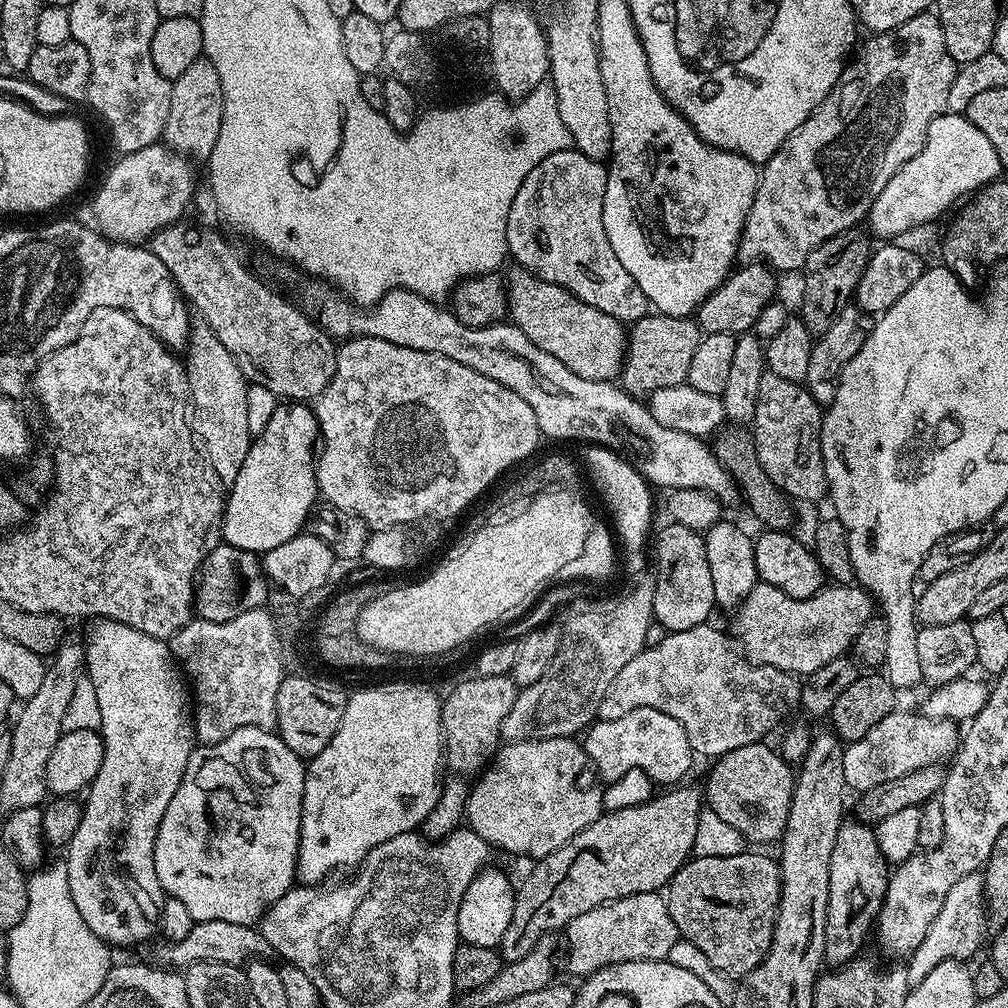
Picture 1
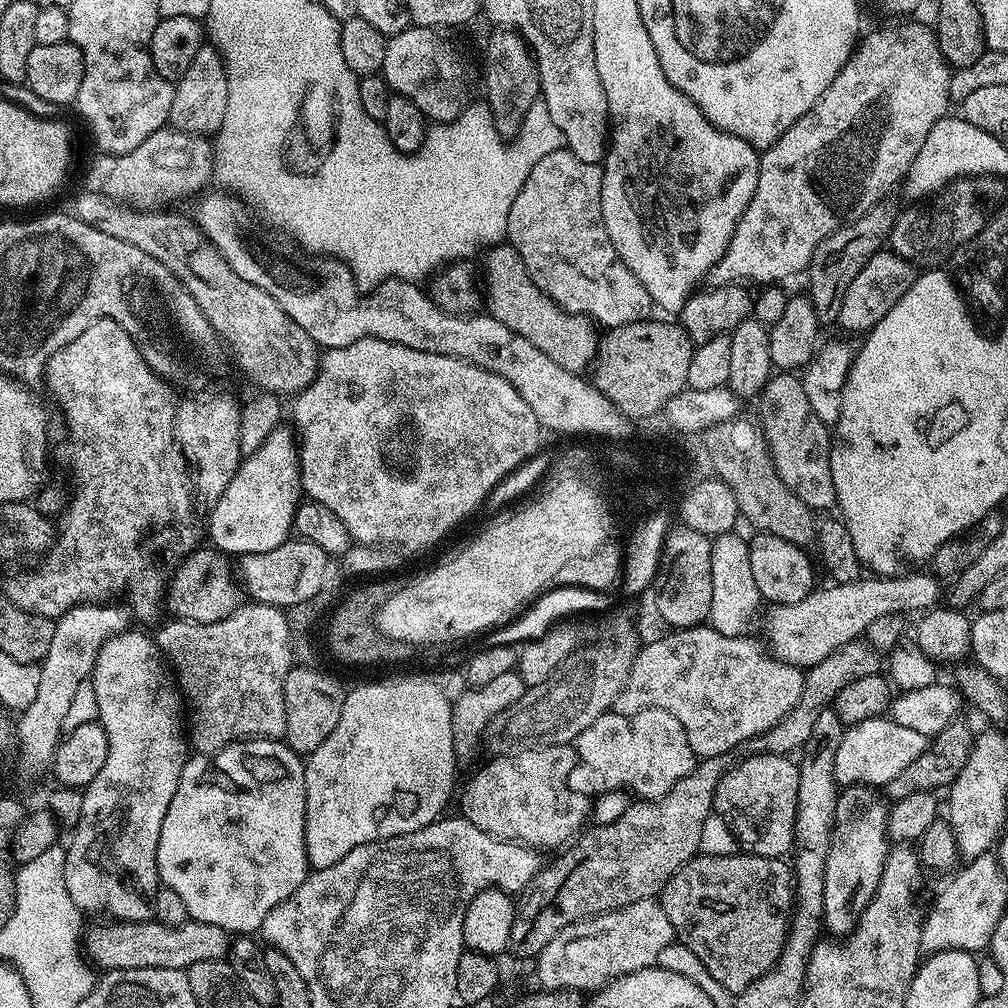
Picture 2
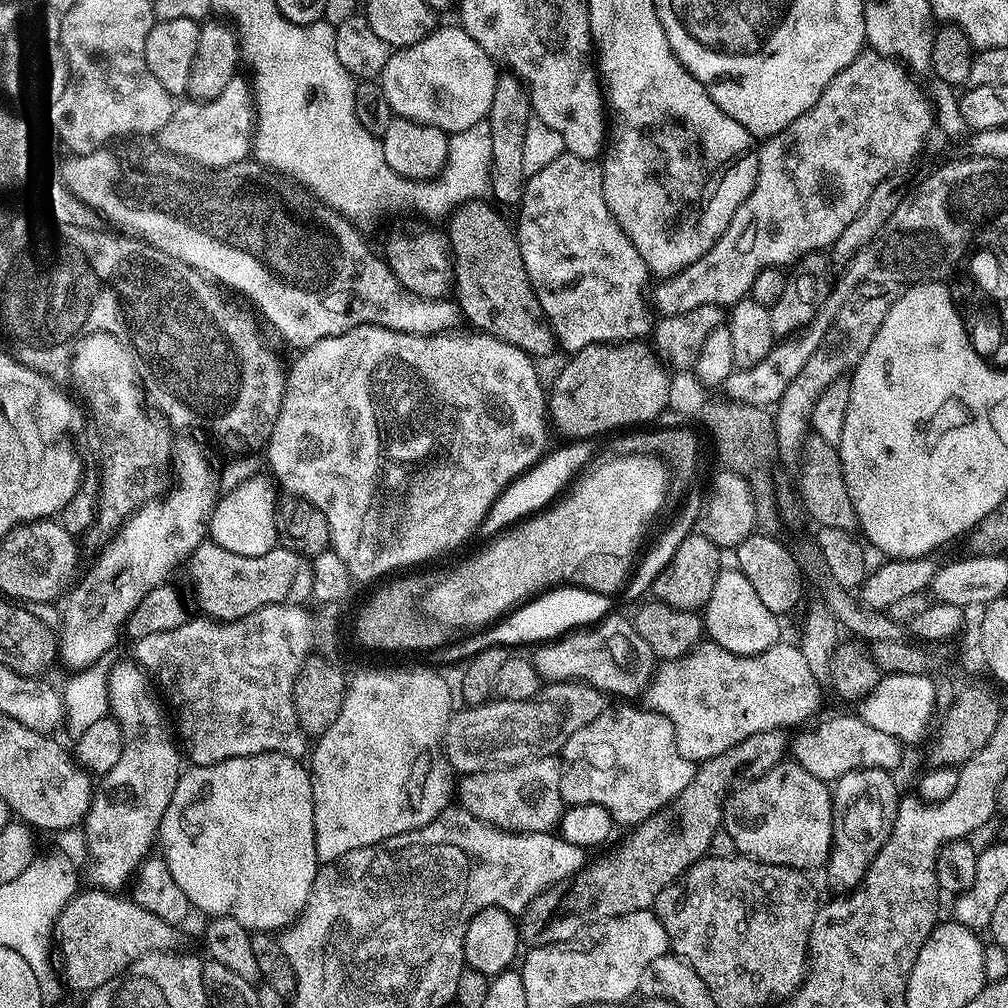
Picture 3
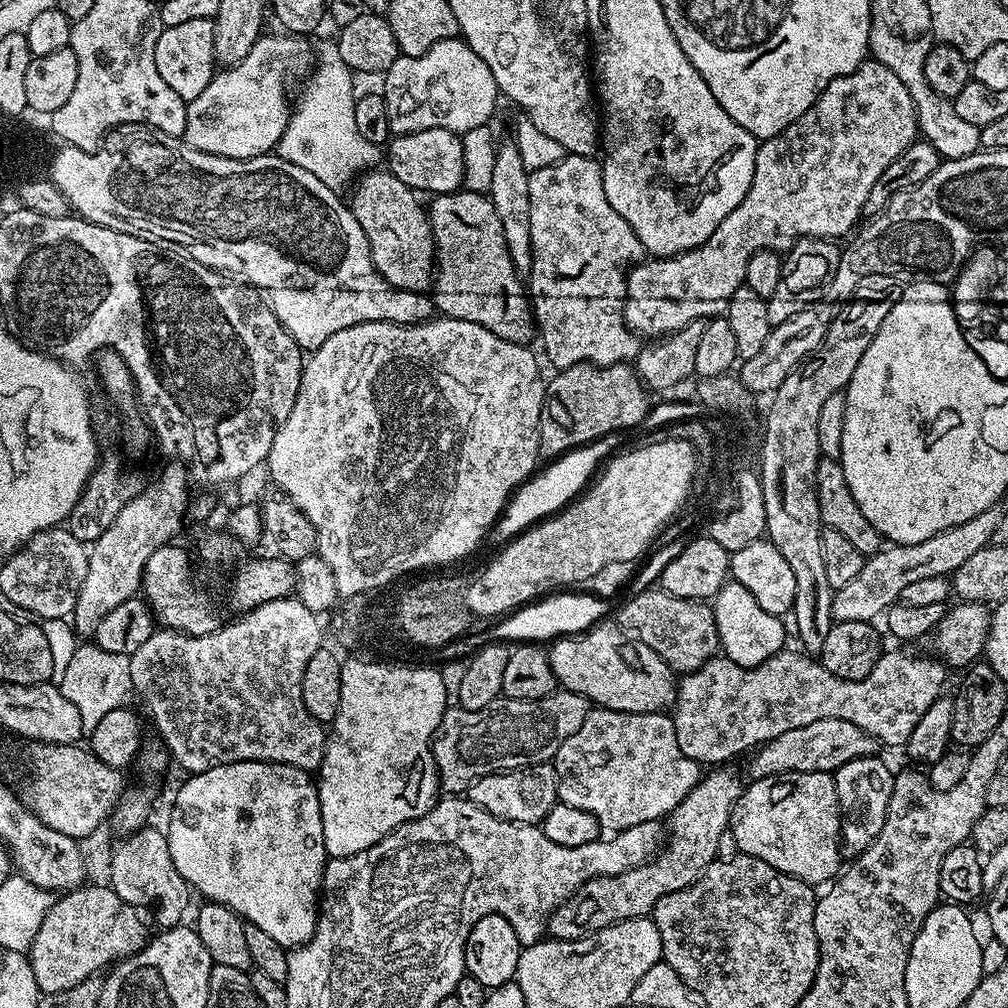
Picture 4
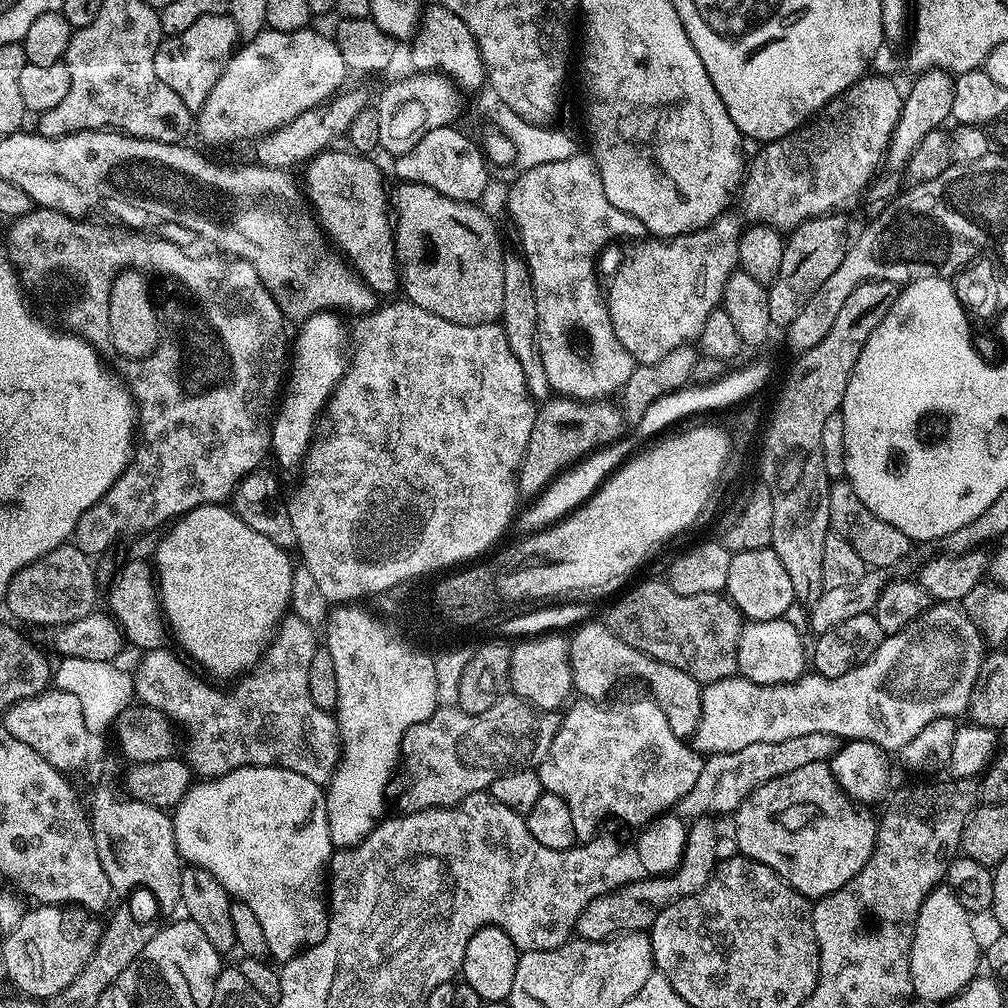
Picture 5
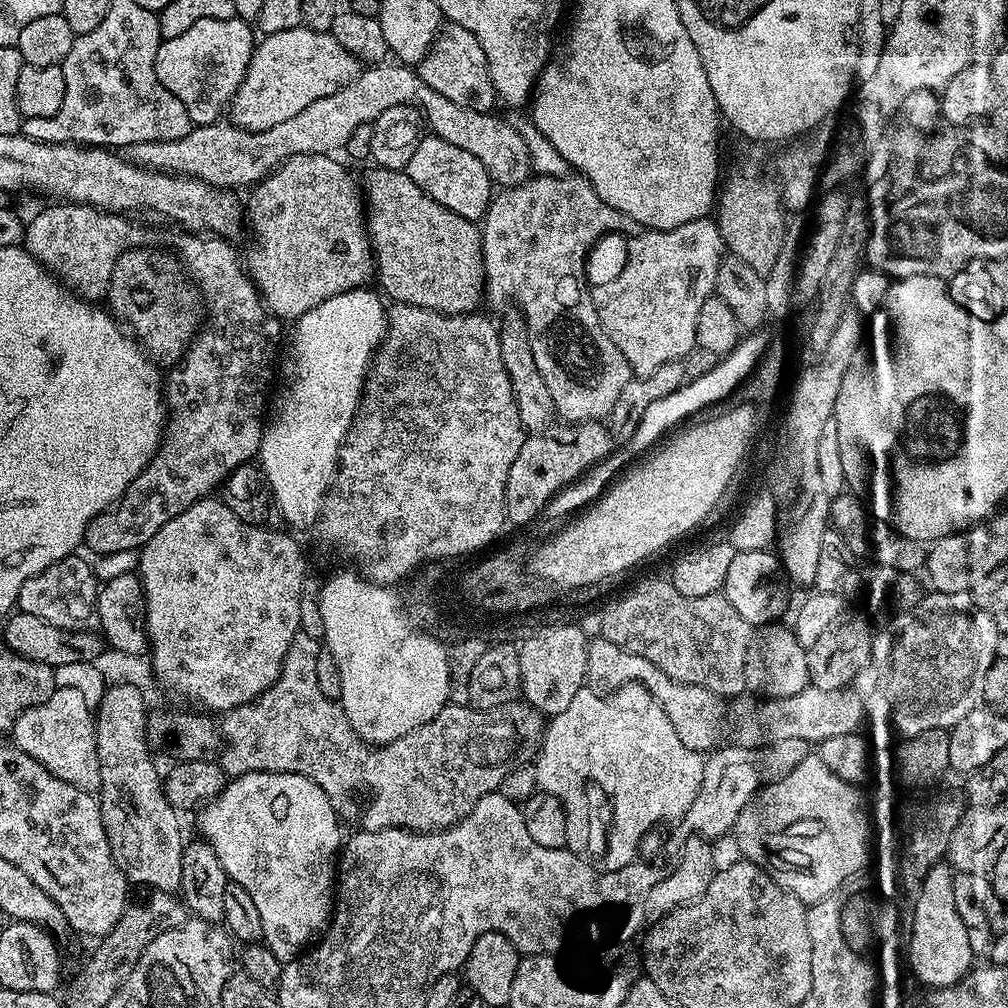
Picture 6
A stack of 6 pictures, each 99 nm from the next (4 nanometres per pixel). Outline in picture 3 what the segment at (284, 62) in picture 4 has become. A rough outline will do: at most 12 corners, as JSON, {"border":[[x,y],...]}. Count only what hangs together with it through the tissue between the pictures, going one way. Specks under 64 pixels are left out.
{"border":[[249,81],[177,103],[159,147],[225,168],[254,148]]}

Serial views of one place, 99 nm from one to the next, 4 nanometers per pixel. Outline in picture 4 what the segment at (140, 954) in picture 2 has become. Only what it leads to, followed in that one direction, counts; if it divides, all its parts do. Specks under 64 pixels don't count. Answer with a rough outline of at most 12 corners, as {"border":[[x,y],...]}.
{"border":[[110,886],[63,893],[30,961],[41,993],[140,952],[143,915]]}

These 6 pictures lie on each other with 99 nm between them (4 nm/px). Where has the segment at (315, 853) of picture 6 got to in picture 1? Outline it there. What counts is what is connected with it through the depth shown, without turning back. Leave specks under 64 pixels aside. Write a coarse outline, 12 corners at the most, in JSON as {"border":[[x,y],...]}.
{"border":[[193,748],[154,870],[193,921],[294,887],[306,764]]}

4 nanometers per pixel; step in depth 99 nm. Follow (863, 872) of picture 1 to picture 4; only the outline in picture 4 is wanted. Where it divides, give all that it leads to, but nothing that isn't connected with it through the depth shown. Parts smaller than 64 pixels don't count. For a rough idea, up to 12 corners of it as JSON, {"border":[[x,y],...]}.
{"border":[[879,755],[836,769],[840,850],[861,856],[890,806]]}

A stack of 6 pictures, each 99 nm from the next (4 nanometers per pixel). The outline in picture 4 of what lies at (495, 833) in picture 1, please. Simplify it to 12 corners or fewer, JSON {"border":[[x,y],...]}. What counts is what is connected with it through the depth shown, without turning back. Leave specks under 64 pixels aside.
{"border":[[551,763],[491,772],[467,799],[515,824],[558,803]]}

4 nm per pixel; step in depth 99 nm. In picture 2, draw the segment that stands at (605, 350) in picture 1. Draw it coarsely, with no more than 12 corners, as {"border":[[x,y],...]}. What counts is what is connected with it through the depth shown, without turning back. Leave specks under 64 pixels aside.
{"border":[[518,250],[484,254],[487,315],[562,370],[596,357],[597,325],[538,290]]}

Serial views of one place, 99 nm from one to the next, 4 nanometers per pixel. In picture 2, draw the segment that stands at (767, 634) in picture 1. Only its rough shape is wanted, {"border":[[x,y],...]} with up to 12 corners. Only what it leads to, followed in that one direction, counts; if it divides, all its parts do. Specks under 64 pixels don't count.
{"border":[[924,570],[817,587],[768,616],[774,655],[807,670],[882,614],[941,603]]}

